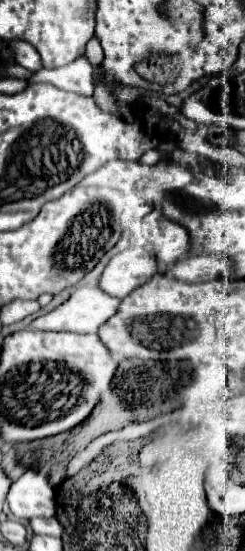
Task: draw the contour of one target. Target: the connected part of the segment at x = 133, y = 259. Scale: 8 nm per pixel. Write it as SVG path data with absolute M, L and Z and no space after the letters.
M128 248L112 256L100 278L100 288L110 296L124 298L158 272L158 262L150 250Z

